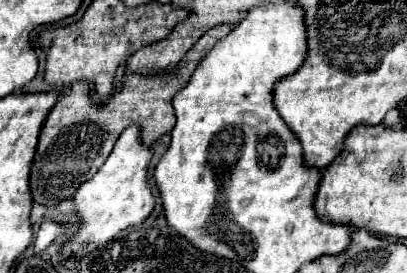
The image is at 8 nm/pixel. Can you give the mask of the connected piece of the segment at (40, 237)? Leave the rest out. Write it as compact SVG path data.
M43 222L41 224L41 228L39 228L39 232L37 232L37 236L35 236L35 242L33 242L33 252L35 254L41 254L59 234L63 234L65 232L65 228L61 228L59 224L55 224L55 222Z

